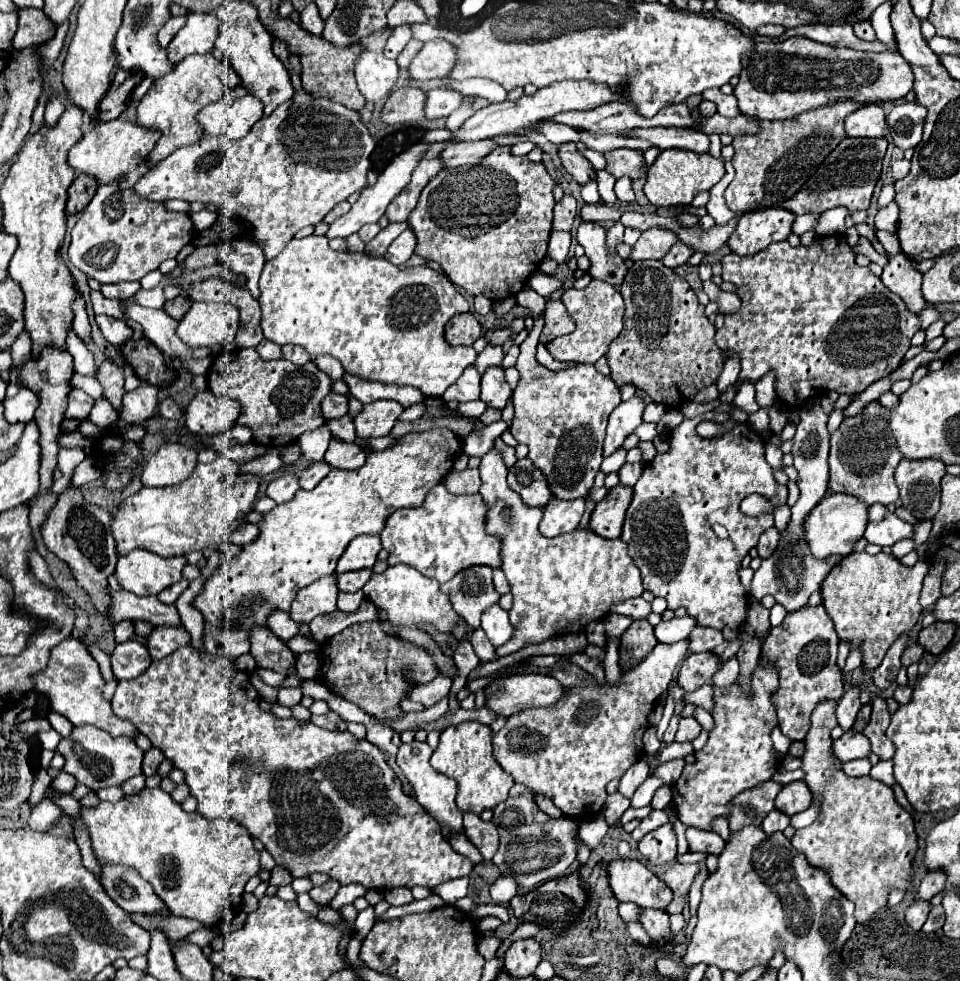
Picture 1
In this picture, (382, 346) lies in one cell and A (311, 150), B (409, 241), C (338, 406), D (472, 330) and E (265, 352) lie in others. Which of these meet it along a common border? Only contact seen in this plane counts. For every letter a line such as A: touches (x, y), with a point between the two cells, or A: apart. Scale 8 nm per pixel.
A: touches (281, 250)
B: touches (390, 261)
C: apart
D: touches (444, 328)
E: touches (273, 342)

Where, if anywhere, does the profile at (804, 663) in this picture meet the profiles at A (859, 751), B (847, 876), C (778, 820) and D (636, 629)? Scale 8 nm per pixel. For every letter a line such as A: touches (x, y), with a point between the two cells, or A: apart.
A: apart
B: touches (811, 715)
C: apart
D: apart

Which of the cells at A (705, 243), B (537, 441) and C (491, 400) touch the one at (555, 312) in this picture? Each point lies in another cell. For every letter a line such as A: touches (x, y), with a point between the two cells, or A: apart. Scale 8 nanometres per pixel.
A: apart
B: touches (541, 329)
C: apart

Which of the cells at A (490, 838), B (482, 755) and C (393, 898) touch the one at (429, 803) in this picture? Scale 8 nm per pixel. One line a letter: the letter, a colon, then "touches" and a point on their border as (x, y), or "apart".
A: touches (463, 823)
B: touches (448, 777)
C: apart

